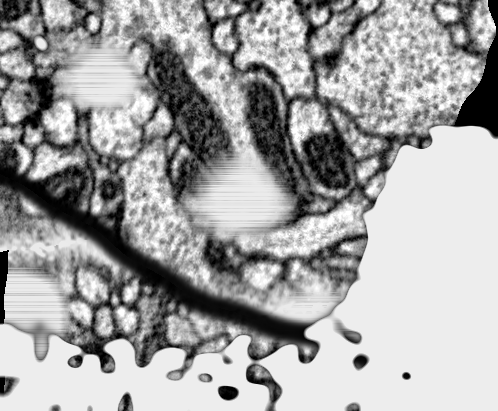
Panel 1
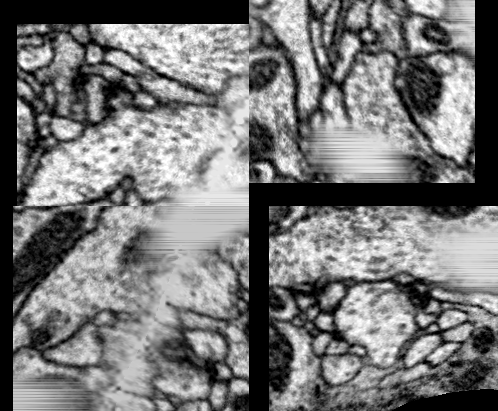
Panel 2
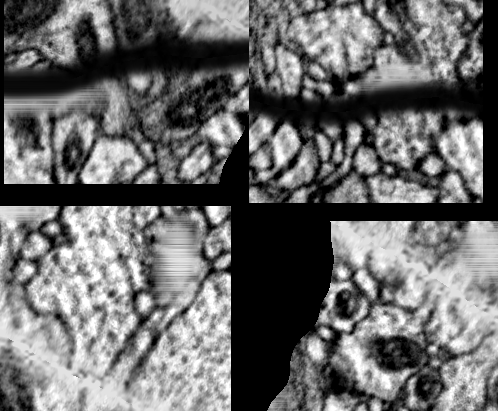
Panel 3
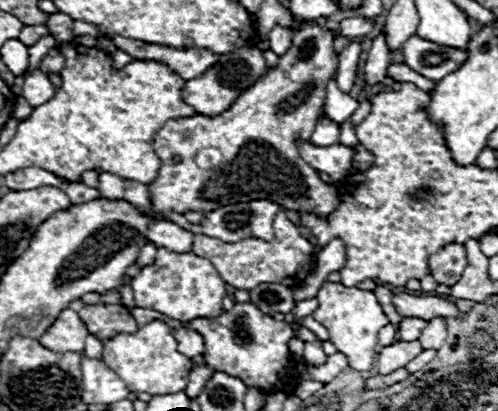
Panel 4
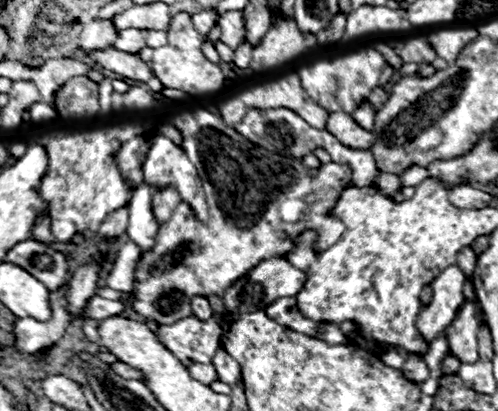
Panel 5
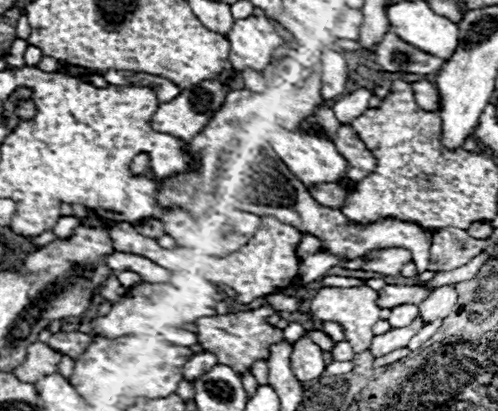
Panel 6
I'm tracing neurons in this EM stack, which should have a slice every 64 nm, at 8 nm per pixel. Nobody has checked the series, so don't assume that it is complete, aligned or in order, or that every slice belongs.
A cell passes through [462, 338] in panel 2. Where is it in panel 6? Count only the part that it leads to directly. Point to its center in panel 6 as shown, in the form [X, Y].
[441, 303]

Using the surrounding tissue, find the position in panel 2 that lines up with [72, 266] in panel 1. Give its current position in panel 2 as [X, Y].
[395, 374]

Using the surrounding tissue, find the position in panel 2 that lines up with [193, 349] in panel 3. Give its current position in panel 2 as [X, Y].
[160, 38]

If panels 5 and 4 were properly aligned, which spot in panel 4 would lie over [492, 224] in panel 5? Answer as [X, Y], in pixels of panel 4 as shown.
[1, 154]

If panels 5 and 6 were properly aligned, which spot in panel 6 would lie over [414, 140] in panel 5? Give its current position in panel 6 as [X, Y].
[68, 263]

